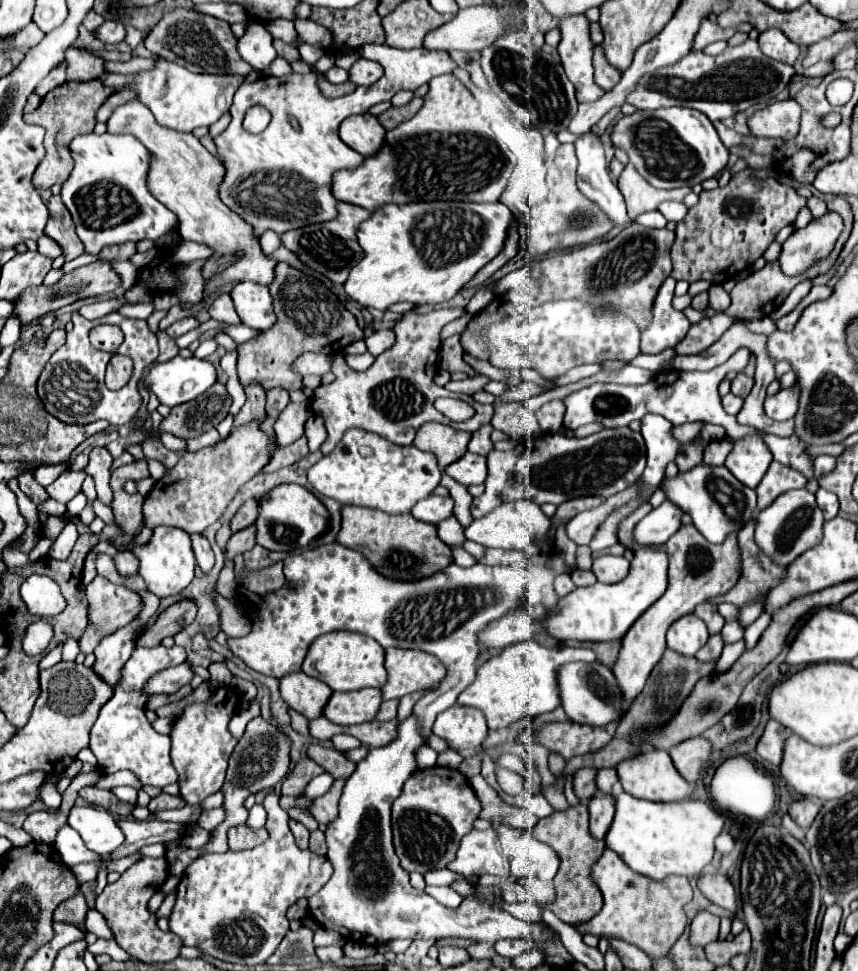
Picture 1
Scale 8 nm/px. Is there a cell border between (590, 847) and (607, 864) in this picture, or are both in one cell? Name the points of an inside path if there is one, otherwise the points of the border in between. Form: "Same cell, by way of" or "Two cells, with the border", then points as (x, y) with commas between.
Two cells, with the border (603, 904), (602, 892), (599, 886), (592, 881), (589, 874), (591, 873), (592, 865), (595, 865), (595, 862), (602, 856), (606, 848)

